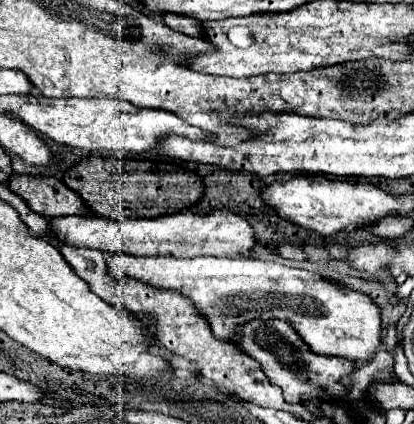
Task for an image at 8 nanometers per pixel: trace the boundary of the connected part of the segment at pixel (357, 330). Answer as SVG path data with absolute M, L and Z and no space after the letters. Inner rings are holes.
M116 253L106 261L108 273L118 279L136 279L154 289L178 291L192 299L196 311L208 321L212 335L234 341L238 327L254 319L286 321L316 355L334 355L350 361L374 357L380 343L380 311L368 295L344 289L334 281L318 279L304 269L290 269L274 261L230 257L134 257ZM258 307L258 311L250 311Z

